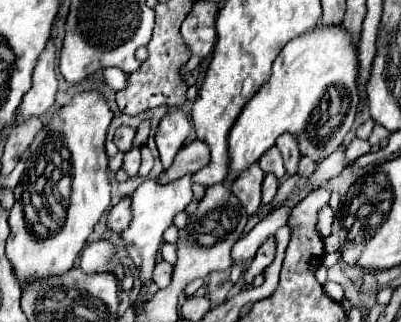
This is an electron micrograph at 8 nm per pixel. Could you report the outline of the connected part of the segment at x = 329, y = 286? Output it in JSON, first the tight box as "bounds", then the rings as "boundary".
{"bounds":[323,281,344,301],"boundary":[[[327,281],[323,289],[325,291],[325,294],[331,297],[335,301],[341,301],[344,297],[344,291],[340,284],[333,282],[333,281]]]}

